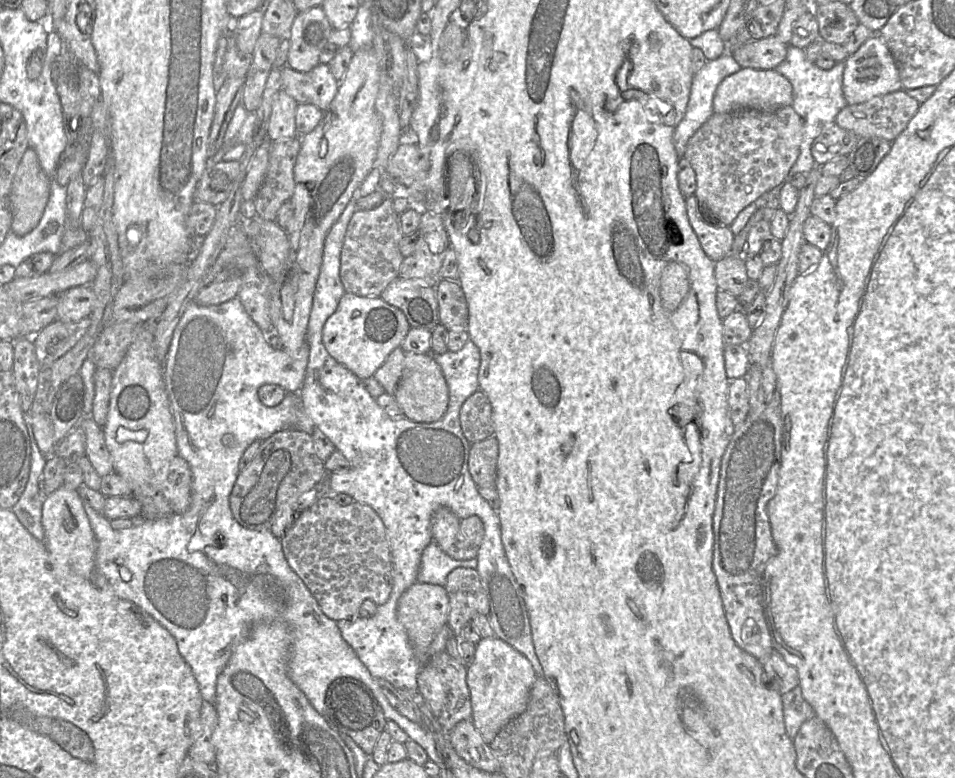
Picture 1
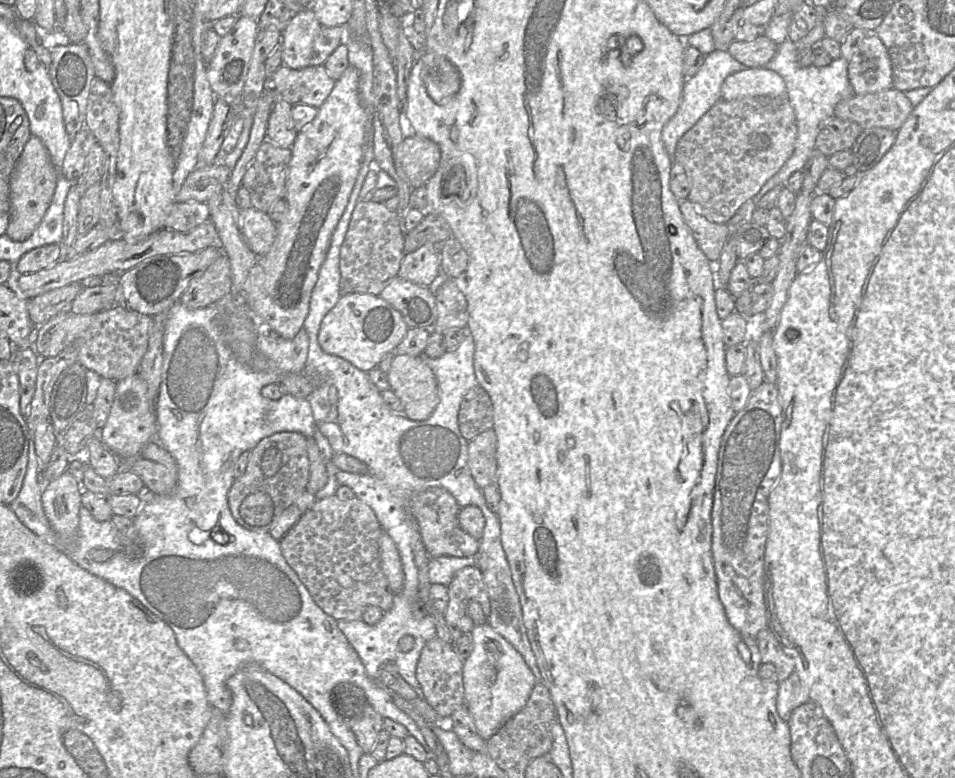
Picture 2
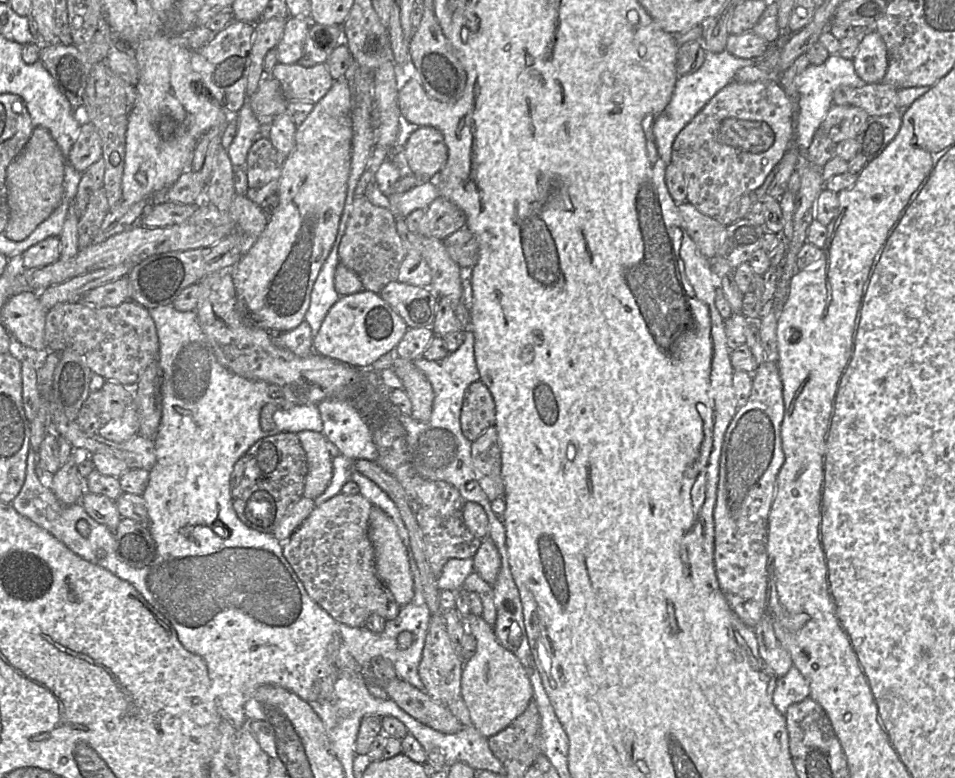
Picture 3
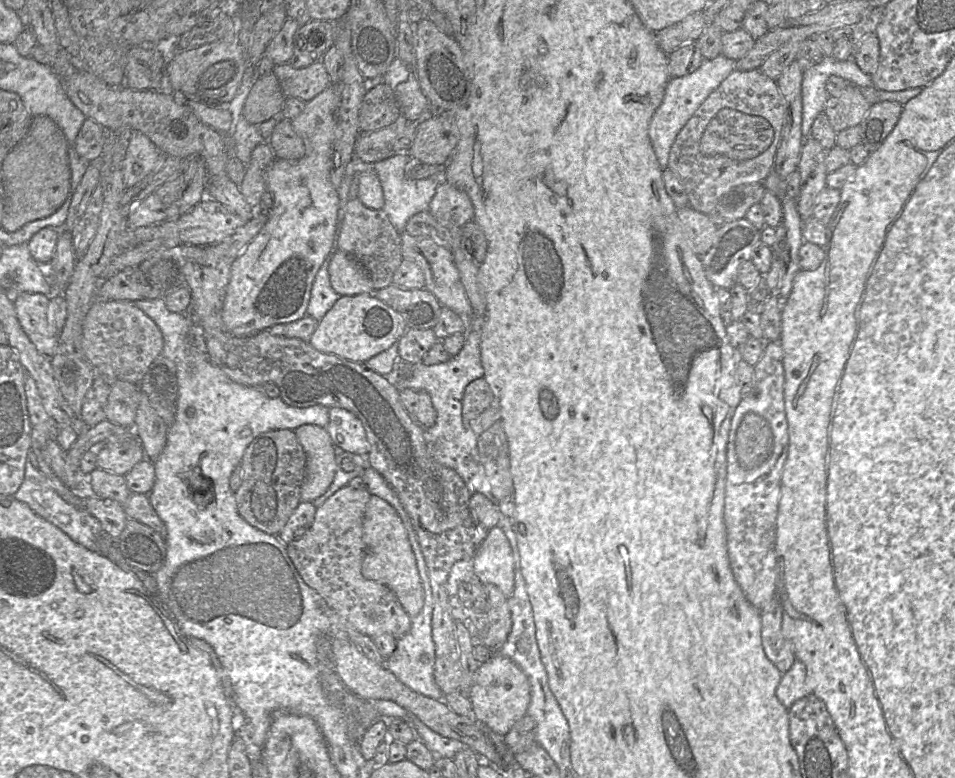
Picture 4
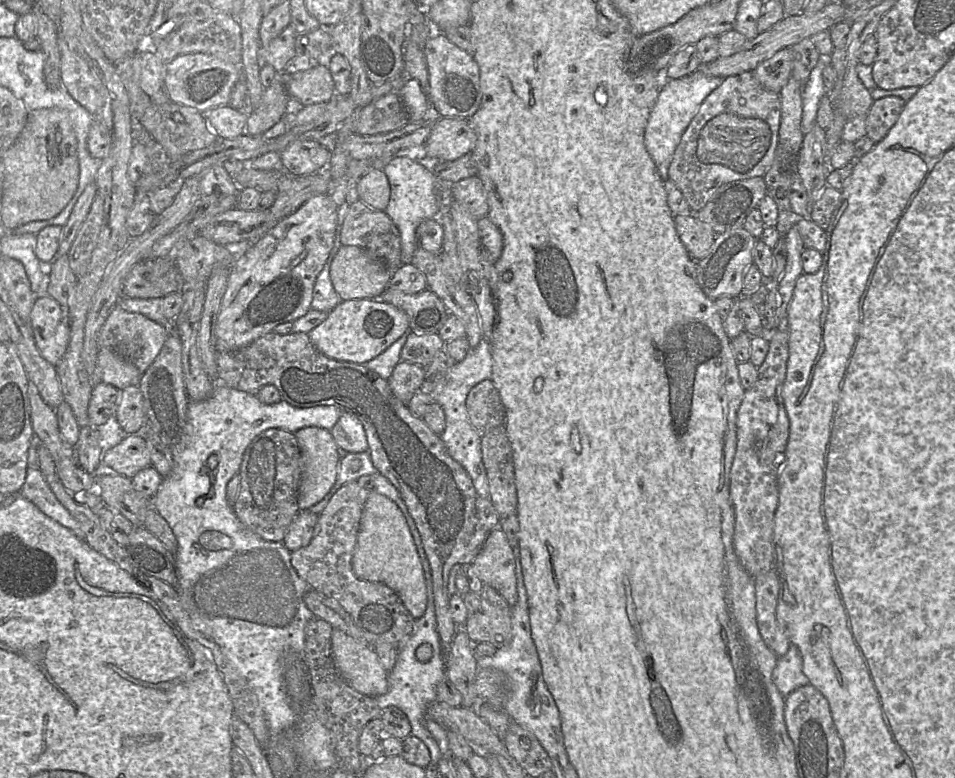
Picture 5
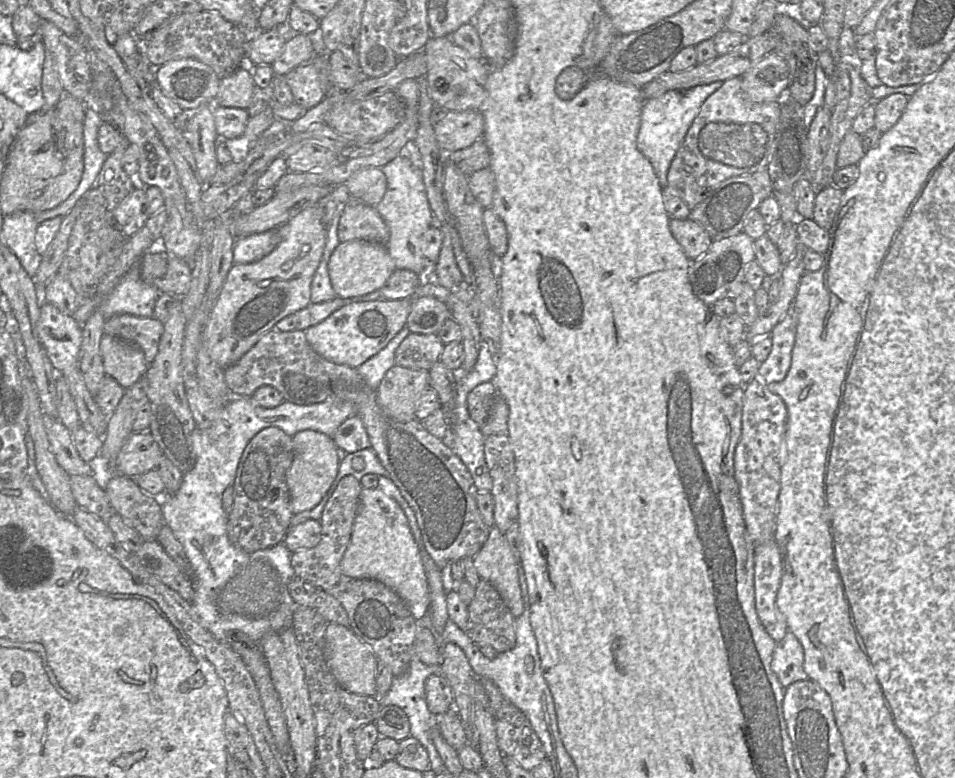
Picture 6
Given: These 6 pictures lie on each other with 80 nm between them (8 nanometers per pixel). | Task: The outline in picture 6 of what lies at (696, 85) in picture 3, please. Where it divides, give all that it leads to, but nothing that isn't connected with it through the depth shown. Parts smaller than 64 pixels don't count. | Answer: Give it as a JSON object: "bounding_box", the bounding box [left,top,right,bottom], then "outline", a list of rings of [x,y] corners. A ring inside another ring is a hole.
{"bounding_box":[637,81,723,189],"outline":[[[716,81],[687,90],[668,91],[644,102],[637,136],[637,148],[652,164],[662,189],[668,186],[667,174],[671,162],[694,119],[699,114],[702,104],[722,85],[723,82]]]}

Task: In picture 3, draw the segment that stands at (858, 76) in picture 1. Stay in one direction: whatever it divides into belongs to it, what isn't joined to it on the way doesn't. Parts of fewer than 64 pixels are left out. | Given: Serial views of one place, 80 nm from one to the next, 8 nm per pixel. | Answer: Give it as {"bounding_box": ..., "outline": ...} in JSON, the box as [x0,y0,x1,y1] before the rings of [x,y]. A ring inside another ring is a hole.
{"bounding_box":[852,29,887,84],"outline":[[[868,29],[861,35],[858,50],[852,61],[856,74],[866,84],[882,82],[887,70],[887,50],[875,30]]]}

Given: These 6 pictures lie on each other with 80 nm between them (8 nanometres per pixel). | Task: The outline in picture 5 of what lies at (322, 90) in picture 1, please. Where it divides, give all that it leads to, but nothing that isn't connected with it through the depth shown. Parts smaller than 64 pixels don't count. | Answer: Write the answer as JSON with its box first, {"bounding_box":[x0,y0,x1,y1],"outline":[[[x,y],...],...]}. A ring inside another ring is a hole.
{"bounding_box":[278,62,334,105],"outline":[[[325,62],[294,73],[281,72],[278,78],[286,92],[303,105],[328,102],[333,95],[334,83]]]}

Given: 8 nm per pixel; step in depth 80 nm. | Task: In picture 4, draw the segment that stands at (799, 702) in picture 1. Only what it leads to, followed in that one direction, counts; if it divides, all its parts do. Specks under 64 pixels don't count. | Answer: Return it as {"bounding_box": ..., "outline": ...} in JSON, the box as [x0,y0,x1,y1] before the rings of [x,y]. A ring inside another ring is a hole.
{"bounding_box":[776,658,811,707],"outline":[[[796,658],[787,671],[780,673],[776,697],[784,707],[789,707],[799,697],[811,693],[805,665]]]}

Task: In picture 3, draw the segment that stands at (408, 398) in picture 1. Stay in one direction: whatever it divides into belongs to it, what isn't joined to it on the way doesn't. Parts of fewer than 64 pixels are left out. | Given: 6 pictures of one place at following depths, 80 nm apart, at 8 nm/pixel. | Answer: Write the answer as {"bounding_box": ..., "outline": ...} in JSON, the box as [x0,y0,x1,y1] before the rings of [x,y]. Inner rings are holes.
{"bounding_box":[392,357,434,422],"outline":[[[400,357],[395,358],[392,370],[401,380],[402,389],[411,401],[411,417],[420,422],[428,422],[432,414],[434,392],[427,377],[413,361]]]}

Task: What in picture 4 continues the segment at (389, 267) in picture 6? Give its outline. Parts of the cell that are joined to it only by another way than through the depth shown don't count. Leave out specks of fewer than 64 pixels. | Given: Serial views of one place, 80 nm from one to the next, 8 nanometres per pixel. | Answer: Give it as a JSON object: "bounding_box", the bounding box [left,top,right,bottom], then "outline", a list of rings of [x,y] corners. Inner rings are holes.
{"bounding_box":[329,249,373,296],"outline":[[[338,249],[329,264],[330,284],[340,296],[373,293],[371,278],[350,254]]]}

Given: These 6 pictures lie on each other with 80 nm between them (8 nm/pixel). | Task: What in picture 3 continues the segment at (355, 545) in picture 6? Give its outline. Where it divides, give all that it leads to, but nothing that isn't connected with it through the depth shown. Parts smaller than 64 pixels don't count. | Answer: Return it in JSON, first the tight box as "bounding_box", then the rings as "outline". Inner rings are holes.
{"bounding_box":[368,506,414,606],"outline":[[[372,506],[370,510],[368,536],[374,548],[378,578],[391,591],[399,606],[408,604],[414,596],[414,587],[407,549],[392,518],[377,506]]]}

